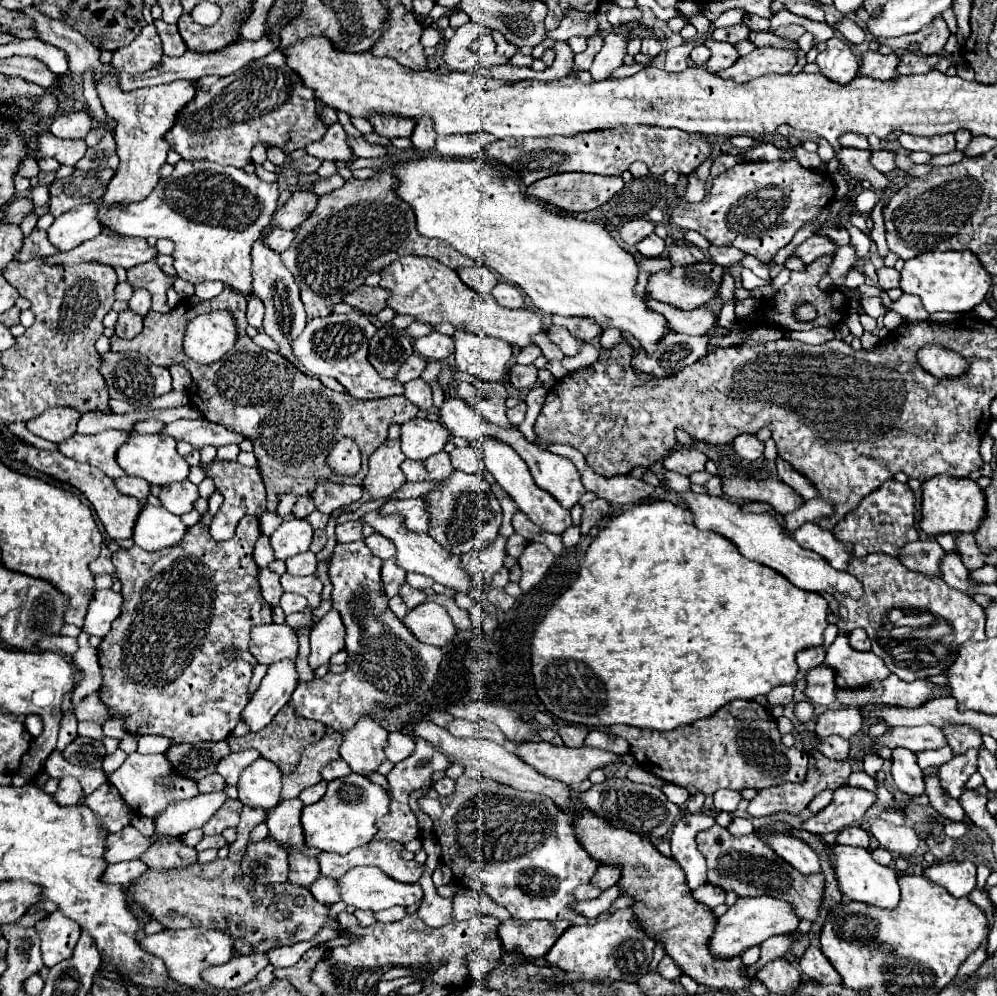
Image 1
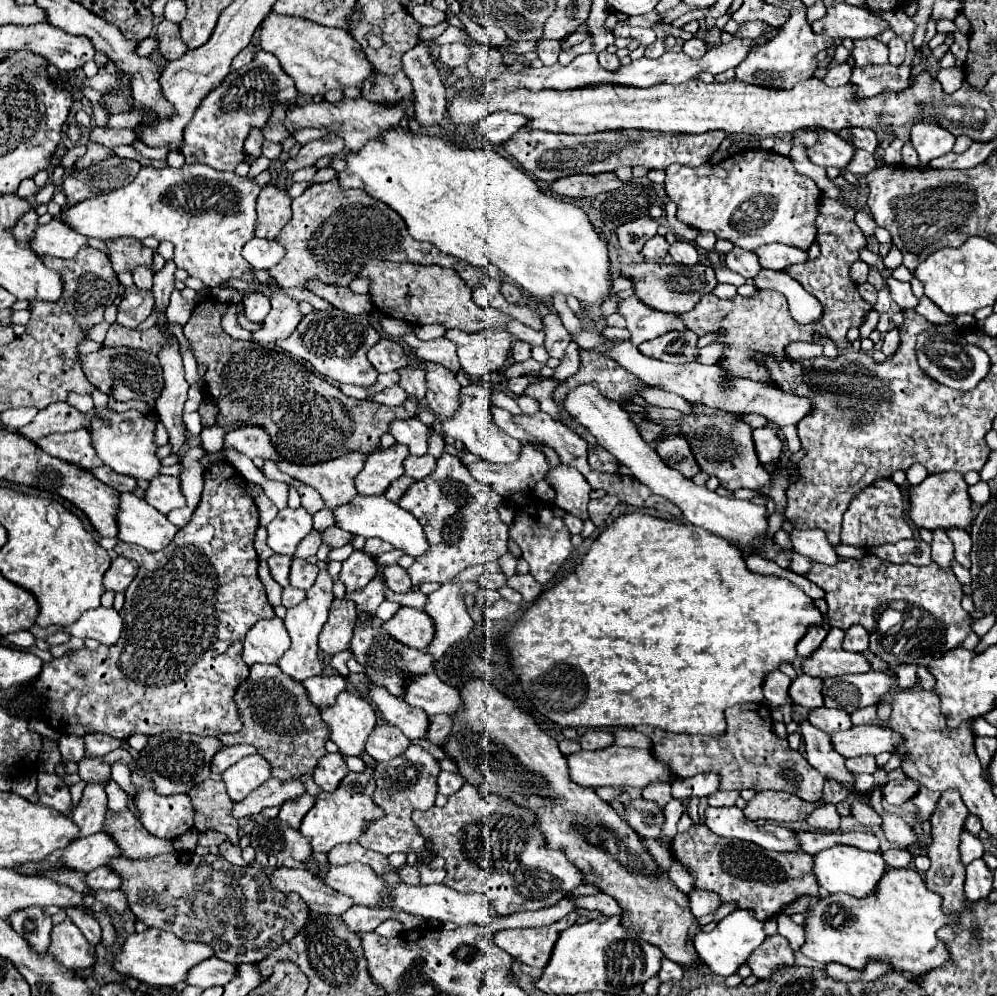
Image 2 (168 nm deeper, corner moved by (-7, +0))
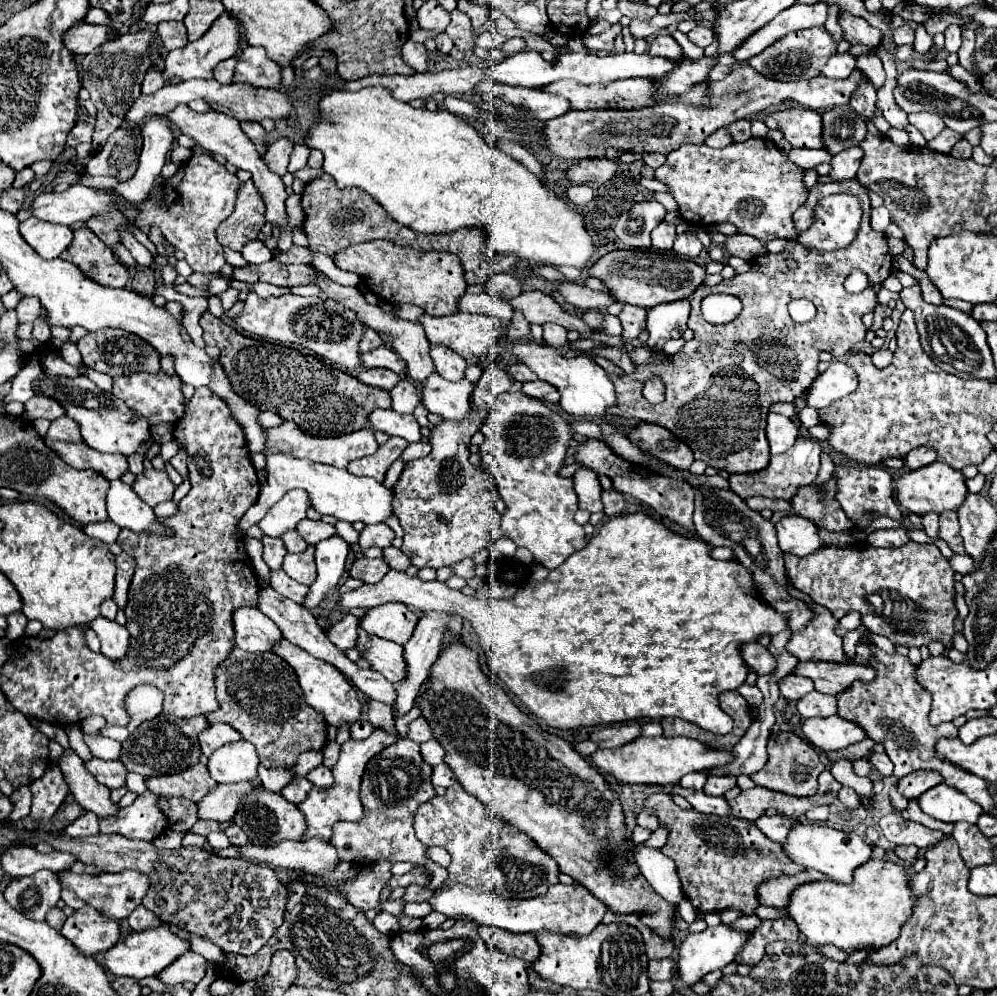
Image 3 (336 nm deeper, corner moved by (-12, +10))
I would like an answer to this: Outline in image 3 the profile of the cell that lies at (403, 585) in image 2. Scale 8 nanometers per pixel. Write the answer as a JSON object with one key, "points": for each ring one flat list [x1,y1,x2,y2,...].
{"points":[[386,547,384,549,384,559,386,559,386,563,392,569,398,569,398,571,406,571,410,567,408,557,400,549,396,549,396,547]]}

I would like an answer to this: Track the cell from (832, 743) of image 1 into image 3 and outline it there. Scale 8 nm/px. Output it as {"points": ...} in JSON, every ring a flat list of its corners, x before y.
{"points":[[874,753,870,757,870,763,872,767,882,775,882,777,890,777,892,775,892,761,888,759,886,753]]}

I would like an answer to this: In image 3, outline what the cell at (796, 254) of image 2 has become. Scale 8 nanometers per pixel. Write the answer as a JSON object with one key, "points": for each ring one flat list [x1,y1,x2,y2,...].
{"points":[[742,233,726,237,726,241,724,241,724,251,726,251,728,255,742,257,742,259,746,259,746,261,752,261,752,259,756,259,756,257,760,257,760,255,766,253,766,251,764,251,764,243,762,243,760,239,750,237,750,235,742,235]]}

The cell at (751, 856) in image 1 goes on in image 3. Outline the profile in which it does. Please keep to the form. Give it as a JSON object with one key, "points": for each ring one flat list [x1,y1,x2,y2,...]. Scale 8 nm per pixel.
{"points":[[668,793,650,795,644,801,644,809,658,815,658,797,660,827,668,829,668,841,662,847,662,853,674,859,682,891,698,911,714,913,732,907,752,915,758,907,756,889,762,881,804,871,804,867,786,857,786,853,780,849,780,843,764,837,764,833,760,833,752,821,736,817,712,817,698,813,696,809,686,811,680,809]]}

